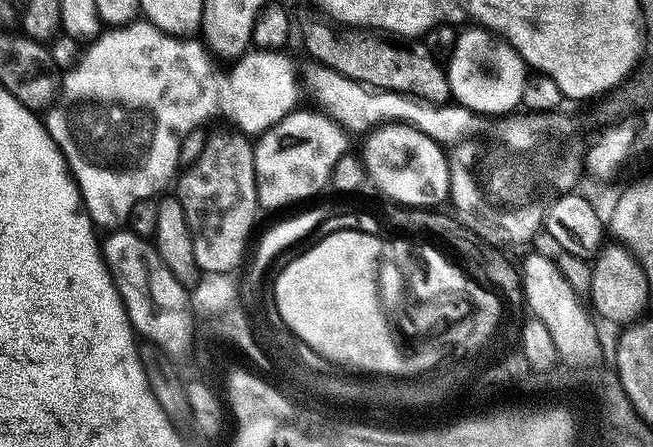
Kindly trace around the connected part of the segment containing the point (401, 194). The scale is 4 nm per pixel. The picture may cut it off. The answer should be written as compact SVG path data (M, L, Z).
M384 122L373 127L363 137L364 154L362 161L369 181L376 183L376 188L384 196L404 204L408 208L435 209L450 196L450 171L444 161L445 149L435 144L426 134L409 124Z

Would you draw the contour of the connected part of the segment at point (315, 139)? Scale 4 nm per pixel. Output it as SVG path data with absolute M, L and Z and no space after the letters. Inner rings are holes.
M293 110L272 128L260 133L255 141L254 174L256 203L261 209L284 208L299 200L308 200L329 187L332 169L349 151L349 133L318 110Z

